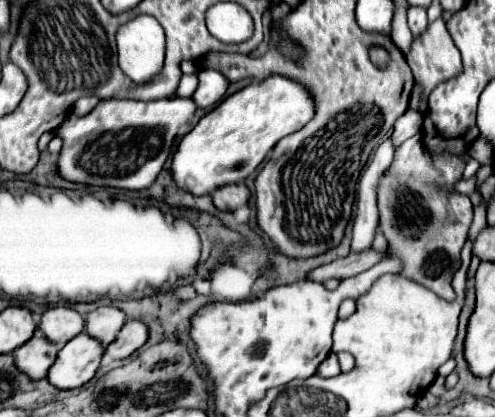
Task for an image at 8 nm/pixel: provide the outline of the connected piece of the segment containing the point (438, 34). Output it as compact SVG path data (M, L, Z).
M437 19L433 23L429 23L425 35L419 35L413 45L411 45L411 51L407 53L407 63L413 71L413 77L419 85L423 85L423 97L421 97L421 107L419 111L425 113L427 111L427 95L431 93L431 89L441 83L441 81L447 81L451 77L455 77L459 71L461 71L461 55L447 31L447 25L443 19Z

